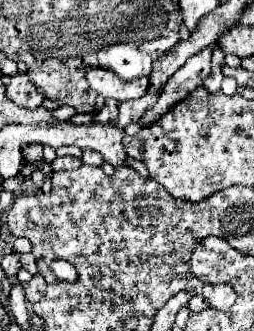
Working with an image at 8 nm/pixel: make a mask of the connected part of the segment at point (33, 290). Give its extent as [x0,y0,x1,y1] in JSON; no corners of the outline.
[23,273,45,303]

